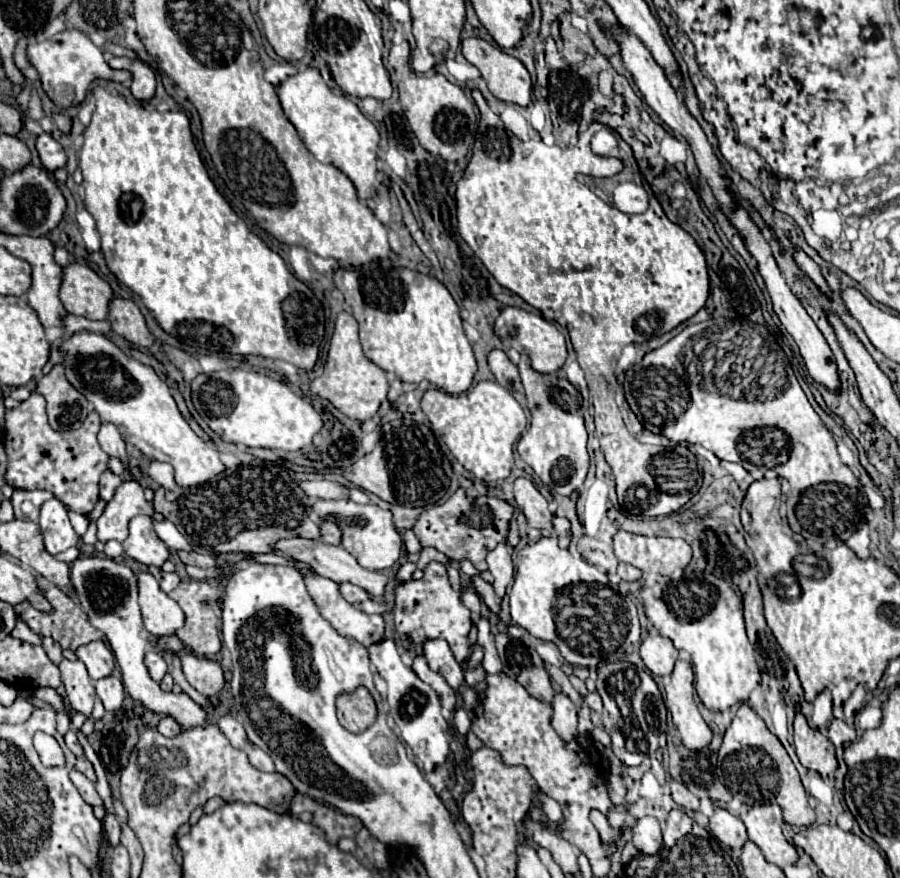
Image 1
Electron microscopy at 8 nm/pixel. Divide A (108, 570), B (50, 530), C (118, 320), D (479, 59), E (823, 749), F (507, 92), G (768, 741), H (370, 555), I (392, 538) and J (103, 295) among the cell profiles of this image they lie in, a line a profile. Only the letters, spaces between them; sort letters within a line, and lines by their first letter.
A
B
C
D F
E
G
H I
J

